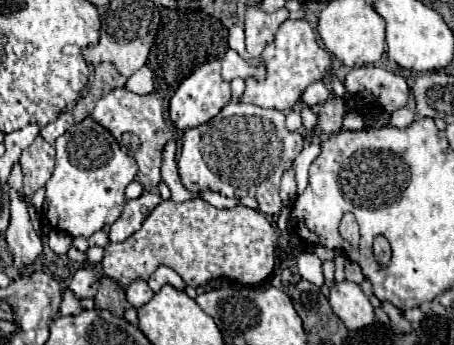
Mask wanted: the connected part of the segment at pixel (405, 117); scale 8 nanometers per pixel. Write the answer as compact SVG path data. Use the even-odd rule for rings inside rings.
M399 108L399 110L395 110L391 114L391 126L397 126L397 128L405 128L413 120L415 120L415 114L411 110L407 110L407 108Z

